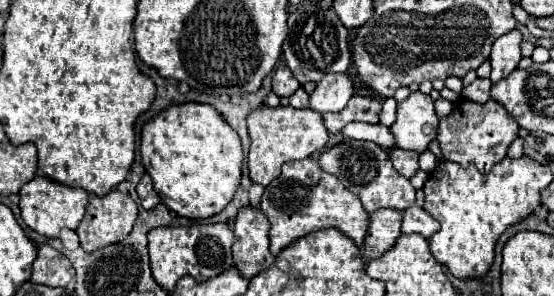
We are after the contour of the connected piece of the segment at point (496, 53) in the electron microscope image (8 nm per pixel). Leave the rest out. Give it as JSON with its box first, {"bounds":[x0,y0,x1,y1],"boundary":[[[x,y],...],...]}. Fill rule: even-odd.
{"bounds":[491,28,523,82],"boundary":[[[513,28],[511,32],[507,32],[505,36],[499,36],[491,48],[491,82],[499,82],[501,78],[505,78],[507,74],[511,74],[519,60],[521,60],[521,44],[523,36],[517,28]]]}

